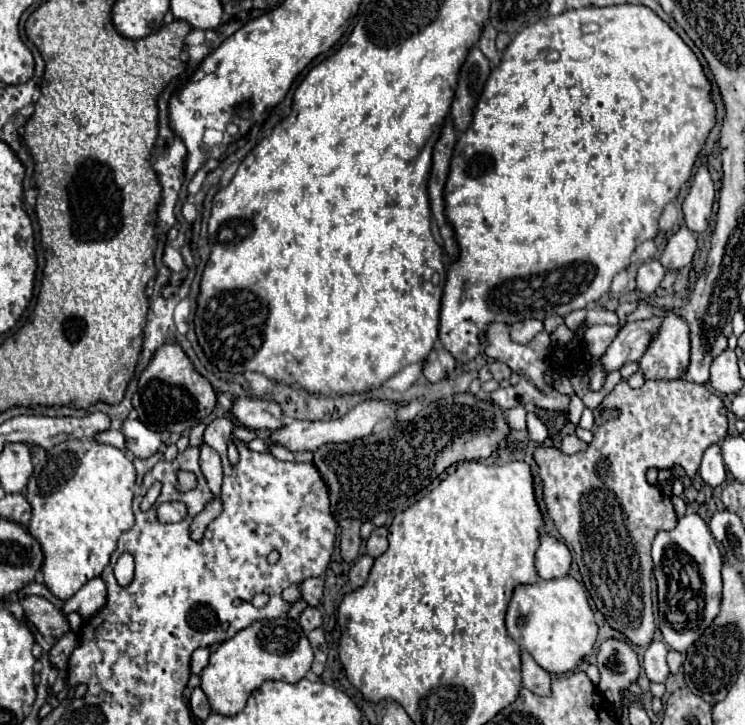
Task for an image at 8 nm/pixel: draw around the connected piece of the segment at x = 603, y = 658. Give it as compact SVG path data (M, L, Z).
M606 640L598 652L598 670L600 670L600 694L614 706L620 708L620 690L628 688L630 682L638 678L640 666L632 646L624 640Z

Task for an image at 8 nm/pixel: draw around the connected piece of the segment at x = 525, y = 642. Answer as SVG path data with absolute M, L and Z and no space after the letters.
M572 576L538 580L532 586L518 586L508 604L506 628L520 648L528 650L536 664L548 674L574 672L584 658L592 654L598 638L594 612L582 586Z

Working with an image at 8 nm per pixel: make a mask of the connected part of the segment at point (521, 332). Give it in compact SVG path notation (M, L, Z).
M530 318L530 320L524 320L524 322L516 322L516 324L512 324L512 340L514 342L520 342L520 344L526 344L526 342L530 342L538 332L542 332L544 330L544 326L542 326L542 322L540 320L536 320L536 318Z

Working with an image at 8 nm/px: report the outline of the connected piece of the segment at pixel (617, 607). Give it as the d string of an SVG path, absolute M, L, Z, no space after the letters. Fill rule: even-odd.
M646 380L642 388L632 390L628 382L620 382L602 404L616 404L620 414L598 426L594 440L584 452L572 456L562 454L558 448L540 446L534 454L540 476L544 482L544 500L548 516L554 520L560 536L566 540L570 550L576 554L582 580L596 602L596 608L604 614L606 622L624 634L624 638L634 646L648 646L654 634L652 616L652 596L650 596L650 576L652 576L652 556L650 548L654 536L660 530L672 530L676 526L676 512L672 502L660 488L654 488L646 480L648 468L673 468L681 466L686 475L693 478L700 468L702 454L708 446L726 438L728 420L720 416L722 400L712 394L706 386L678 380Z

